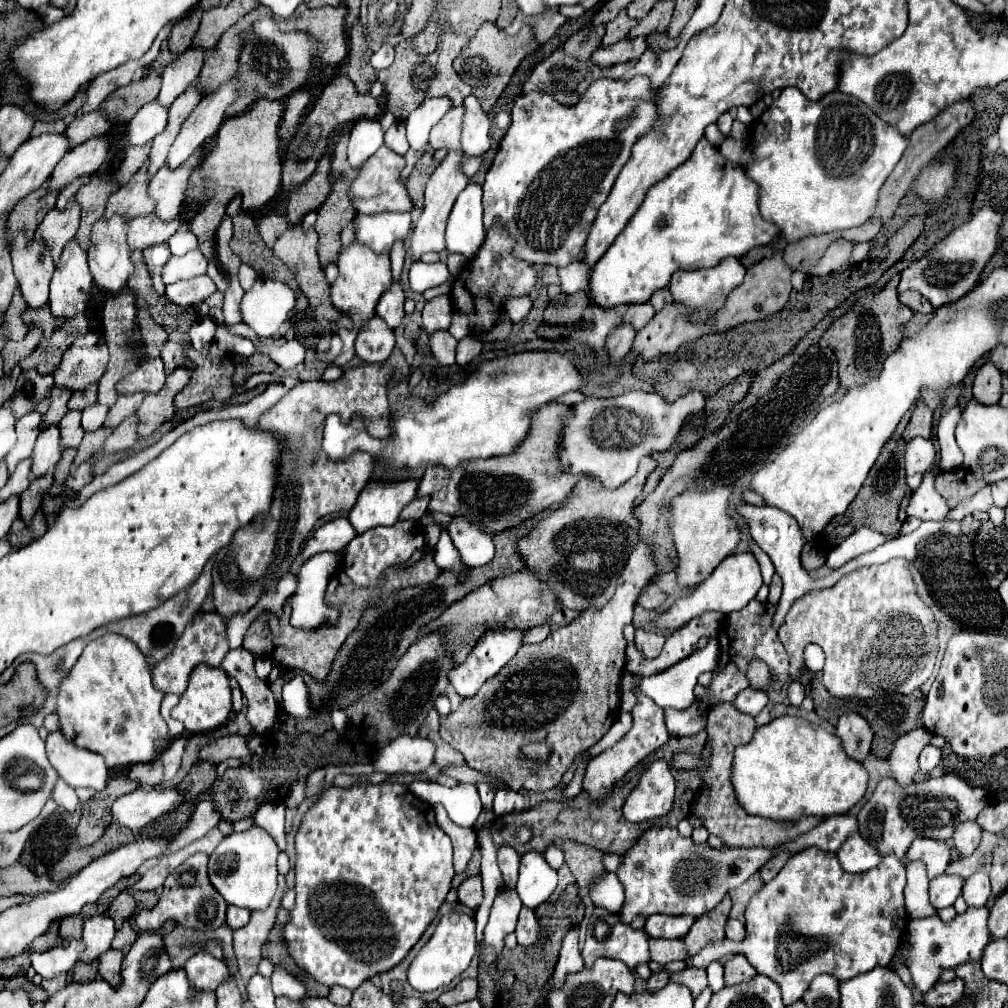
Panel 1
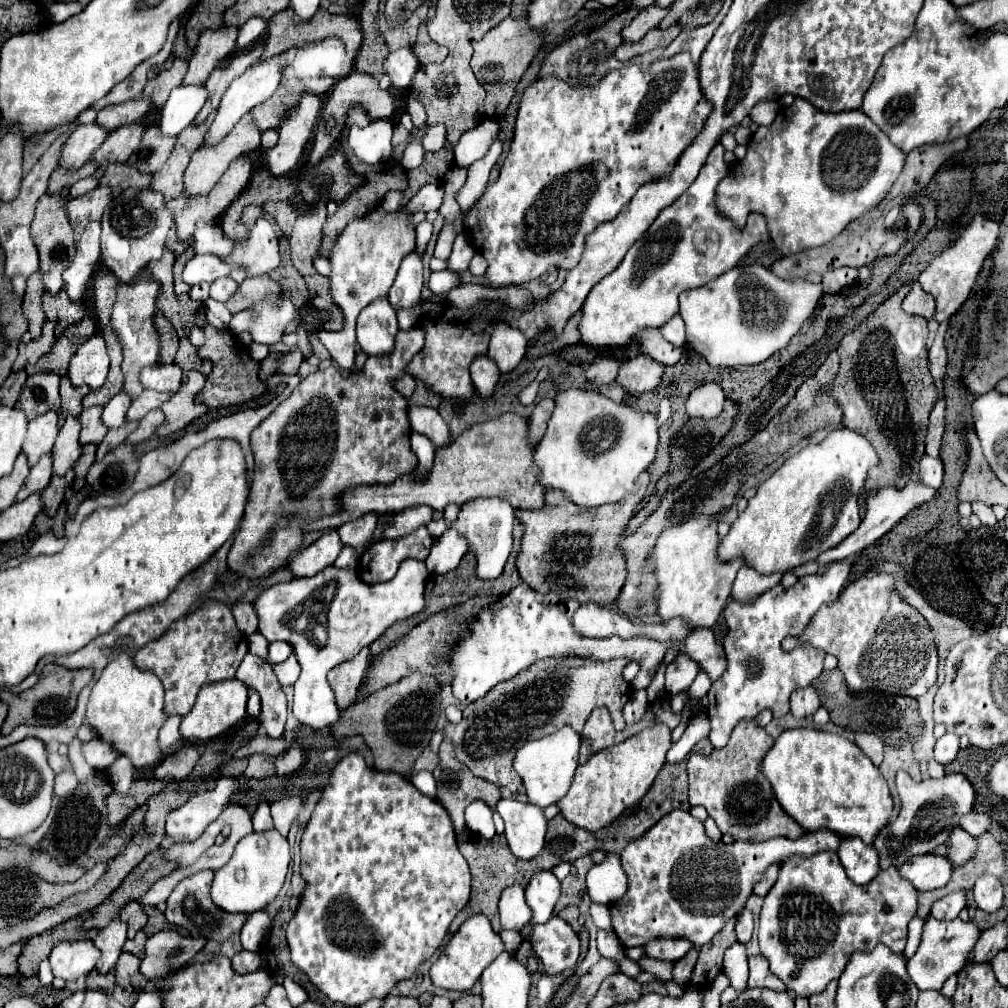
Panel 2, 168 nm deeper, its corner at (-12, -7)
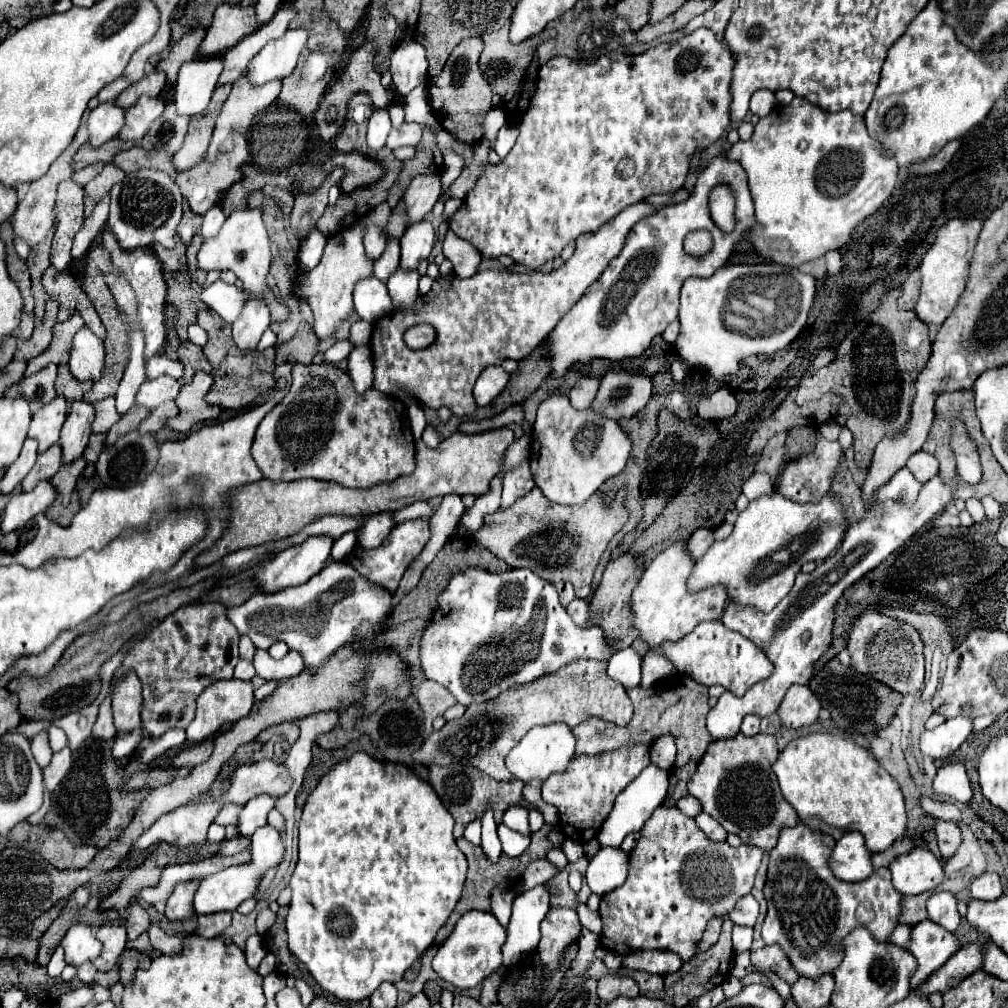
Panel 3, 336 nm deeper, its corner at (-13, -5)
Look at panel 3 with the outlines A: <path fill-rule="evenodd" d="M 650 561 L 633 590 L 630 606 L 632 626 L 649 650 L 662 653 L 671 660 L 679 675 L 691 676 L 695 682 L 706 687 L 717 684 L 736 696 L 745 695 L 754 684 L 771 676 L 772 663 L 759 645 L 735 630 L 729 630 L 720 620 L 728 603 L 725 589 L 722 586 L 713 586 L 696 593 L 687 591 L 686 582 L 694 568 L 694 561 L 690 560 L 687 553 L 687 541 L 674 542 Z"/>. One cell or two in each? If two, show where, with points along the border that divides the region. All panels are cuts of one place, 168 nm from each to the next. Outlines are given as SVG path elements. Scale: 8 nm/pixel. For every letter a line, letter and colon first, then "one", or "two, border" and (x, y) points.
A: two, border (719, 619), (701, 621), (691, 631), (674, 642), (665, 641), (651, 649)

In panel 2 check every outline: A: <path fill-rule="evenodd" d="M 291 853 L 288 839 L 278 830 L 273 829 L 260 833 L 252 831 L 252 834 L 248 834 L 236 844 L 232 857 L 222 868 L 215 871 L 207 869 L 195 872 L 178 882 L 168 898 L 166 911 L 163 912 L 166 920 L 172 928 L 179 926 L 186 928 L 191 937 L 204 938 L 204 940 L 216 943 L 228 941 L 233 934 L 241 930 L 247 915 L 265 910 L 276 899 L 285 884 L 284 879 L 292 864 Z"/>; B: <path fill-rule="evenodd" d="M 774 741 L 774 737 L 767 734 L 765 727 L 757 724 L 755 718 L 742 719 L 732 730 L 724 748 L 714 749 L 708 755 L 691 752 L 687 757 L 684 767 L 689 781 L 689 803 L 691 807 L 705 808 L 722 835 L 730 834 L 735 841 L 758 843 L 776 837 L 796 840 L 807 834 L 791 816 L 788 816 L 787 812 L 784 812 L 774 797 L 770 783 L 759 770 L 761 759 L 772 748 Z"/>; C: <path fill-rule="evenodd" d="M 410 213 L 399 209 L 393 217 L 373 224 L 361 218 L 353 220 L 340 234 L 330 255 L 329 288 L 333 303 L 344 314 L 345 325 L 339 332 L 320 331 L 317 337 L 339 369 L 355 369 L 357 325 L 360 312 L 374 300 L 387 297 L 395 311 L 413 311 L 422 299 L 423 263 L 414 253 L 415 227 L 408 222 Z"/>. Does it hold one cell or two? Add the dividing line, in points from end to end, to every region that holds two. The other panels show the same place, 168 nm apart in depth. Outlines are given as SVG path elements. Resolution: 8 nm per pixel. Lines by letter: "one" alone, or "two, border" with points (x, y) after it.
A: two, border (215, 871), (209, 889), (211, 900), (226, 911), (243, 912), (246, 915)
B: one
C: two, border (412, 251), (399, 264), (387, 296)

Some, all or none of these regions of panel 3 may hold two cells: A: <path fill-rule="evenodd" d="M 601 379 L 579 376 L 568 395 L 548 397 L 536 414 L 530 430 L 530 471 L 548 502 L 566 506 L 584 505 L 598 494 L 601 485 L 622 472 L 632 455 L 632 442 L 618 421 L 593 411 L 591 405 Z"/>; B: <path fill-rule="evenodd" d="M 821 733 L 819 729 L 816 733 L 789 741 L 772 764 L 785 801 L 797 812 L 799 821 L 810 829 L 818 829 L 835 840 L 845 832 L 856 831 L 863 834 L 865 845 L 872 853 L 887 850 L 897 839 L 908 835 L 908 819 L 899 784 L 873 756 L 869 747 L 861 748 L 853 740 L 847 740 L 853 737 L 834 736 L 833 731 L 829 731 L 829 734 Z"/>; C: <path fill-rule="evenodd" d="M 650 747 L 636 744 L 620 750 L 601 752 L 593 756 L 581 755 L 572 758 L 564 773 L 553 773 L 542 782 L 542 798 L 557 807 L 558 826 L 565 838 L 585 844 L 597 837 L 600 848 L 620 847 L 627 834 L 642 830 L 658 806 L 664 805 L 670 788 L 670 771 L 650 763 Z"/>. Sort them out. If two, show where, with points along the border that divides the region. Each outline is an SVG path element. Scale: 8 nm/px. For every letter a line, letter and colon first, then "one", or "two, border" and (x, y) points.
A: two, border (568, 395), (570, 403), (575, 408), (585, 409), (590, 407)
B: one
C: two, border (650, 763), (616, 796), (610, 811), (600, 825), (597, 836)

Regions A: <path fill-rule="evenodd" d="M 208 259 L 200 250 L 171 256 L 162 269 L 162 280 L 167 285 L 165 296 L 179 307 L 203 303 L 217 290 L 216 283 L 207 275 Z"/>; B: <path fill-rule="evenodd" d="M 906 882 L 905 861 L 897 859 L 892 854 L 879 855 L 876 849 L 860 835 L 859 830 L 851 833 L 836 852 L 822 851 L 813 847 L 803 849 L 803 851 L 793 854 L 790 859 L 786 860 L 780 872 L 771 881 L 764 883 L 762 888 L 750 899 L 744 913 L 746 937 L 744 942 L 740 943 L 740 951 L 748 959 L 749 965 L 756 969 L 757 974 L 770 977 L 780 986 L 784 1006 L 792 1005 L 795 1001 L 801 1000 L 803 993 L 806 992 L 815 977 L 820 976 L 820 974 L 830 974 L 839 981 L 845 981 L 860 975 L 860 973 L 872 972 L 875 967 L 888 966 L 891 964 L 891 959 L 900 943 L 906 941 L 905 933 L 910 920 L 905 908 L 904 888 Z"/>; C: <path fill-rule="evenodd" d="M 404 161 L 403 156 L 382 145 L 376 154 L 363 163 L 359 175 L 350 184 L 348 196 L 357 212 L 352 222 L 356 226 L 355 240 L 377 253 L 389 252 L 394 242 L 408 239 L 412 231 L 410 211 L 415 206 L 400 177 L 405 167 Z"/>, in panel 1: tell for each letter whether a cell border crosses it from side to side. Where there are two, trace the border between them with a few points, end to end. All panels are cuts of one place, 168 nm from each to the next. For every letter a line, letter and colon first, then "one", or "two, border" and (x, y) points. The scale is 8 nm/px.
A: two, border (206, 274), (176, 280), (167, 285)
B: two, border (835, 852), (837, 861), (847, 872), (863, 872), (872, 868), (883, 856)
C: two, border (409, 211), (385, 210), (374, 214), (357, 214)

